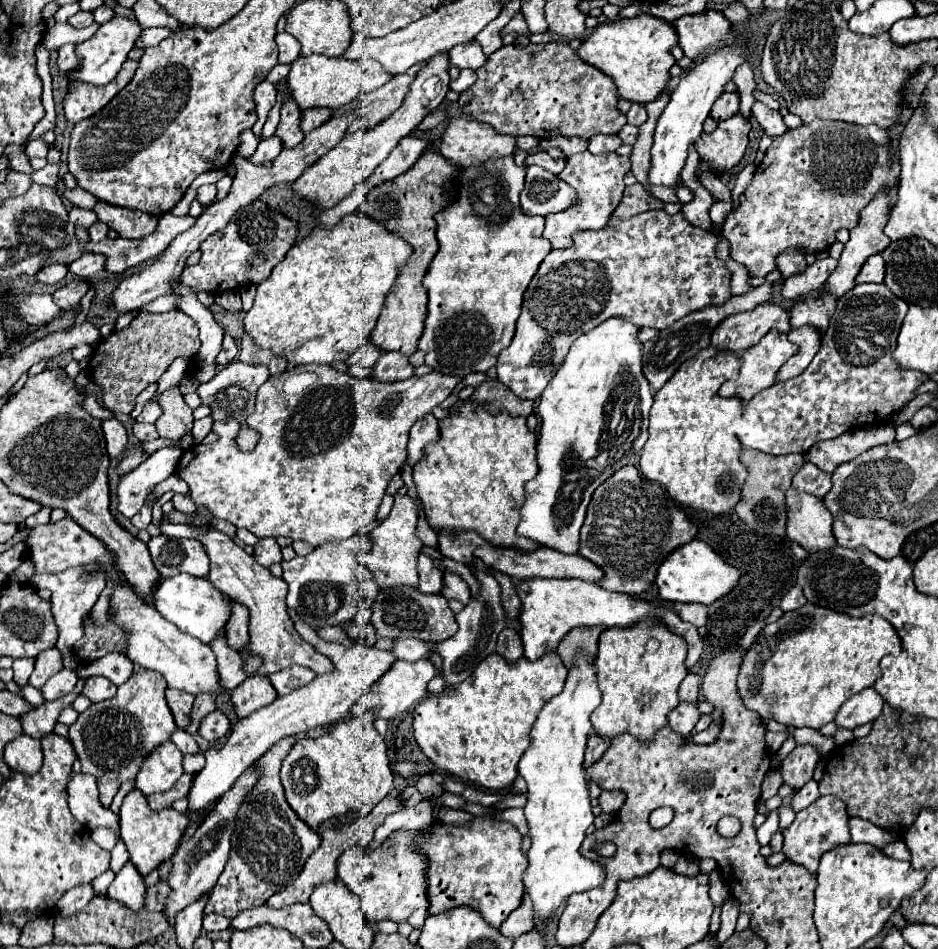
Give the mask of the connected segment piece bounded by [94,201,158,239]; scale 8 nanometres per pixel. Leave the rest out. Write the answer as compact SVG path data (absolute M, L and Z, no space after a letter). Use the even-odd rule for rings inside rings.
M96 203L94 213L102 223L106 223L110 229L118 231L120 237L126 239L140 239L150 235L156 229L158 217L142 213L142 211L130 211L126 207L112 207L110 203Z

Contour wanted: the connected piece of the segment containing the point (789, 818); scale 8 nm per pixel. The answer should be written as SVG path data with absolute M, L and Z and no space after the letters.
M786 797L784 801L782 801L782 805L778 807L778 811L780 811L780 829L786 829L792 821L794 821L794 811L792 811L792 807L790 807L790 797Z

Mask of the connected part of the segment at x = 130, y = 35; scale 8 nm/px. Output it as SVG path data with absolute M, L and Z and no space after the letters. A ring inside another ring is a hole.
M114 17L112 21L100 25L100 29L96 31L96 35L88 41L82 41L76 45L76 55L80 57L80 63L66 71L66 81L84 81L90 85L106 85L112 83L112 79L116 79L120 67L124 65L124 61L128 59L130 49L134 47L134 39L140 37L142 27L136 21L124 19L124 17Z

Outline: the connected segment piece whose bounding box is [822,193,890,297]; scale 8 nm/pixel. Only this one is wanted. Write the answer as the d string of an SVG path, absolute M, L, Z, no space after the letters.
M884 193L876 195L876 199L872 199L872 203L868 207L862 209L862 221L856 229L850 231L850 241L846 243L844 251L842 251L842 257L838 261L838 267L832 271L832 275L826 279L824 287L822 287L822 293L830 293L830 295L836 295L836 297L842 297L844 293L848 293L854 285L856 285L856 275L860 273L864 261L874 255L874 253L880 253L888 247L890 239L882 233L886 221L888 221L888 215L890 215L890 207L888 207L888 197Z

